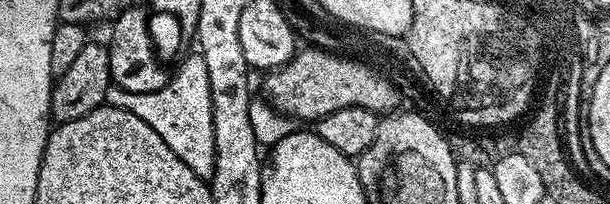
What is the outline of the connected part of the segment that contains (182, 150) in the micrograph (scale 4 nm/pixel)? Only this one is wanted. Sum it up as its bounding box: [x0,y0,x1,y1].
[115,53,215,180]

